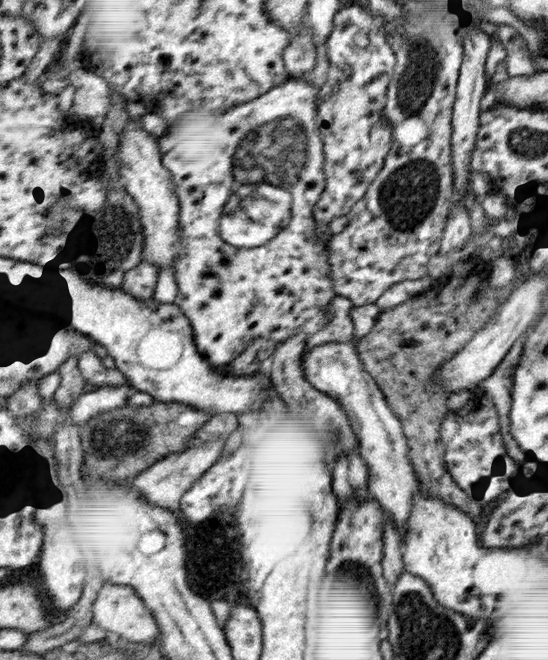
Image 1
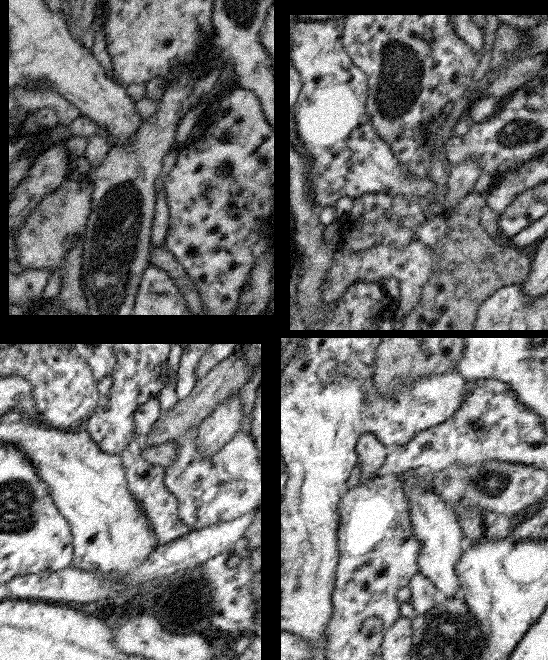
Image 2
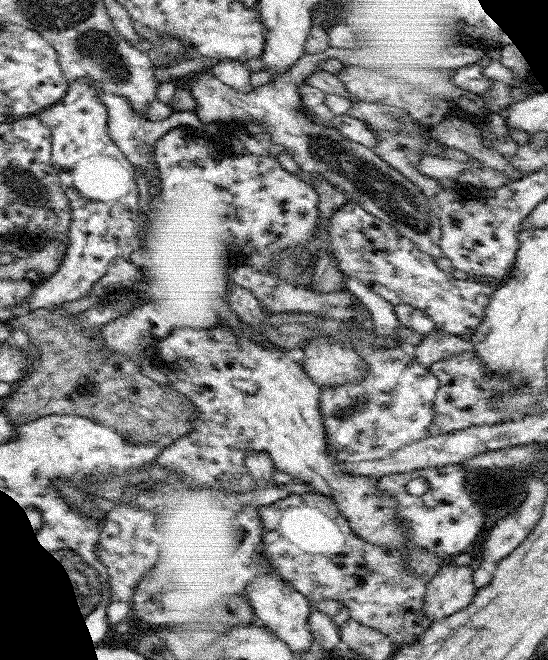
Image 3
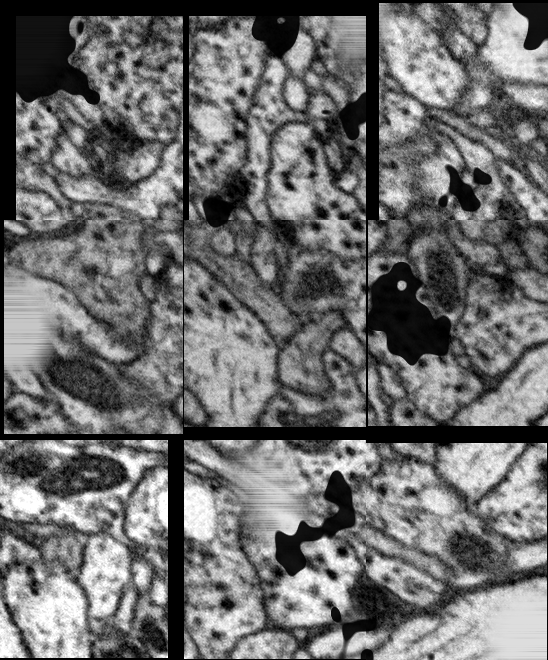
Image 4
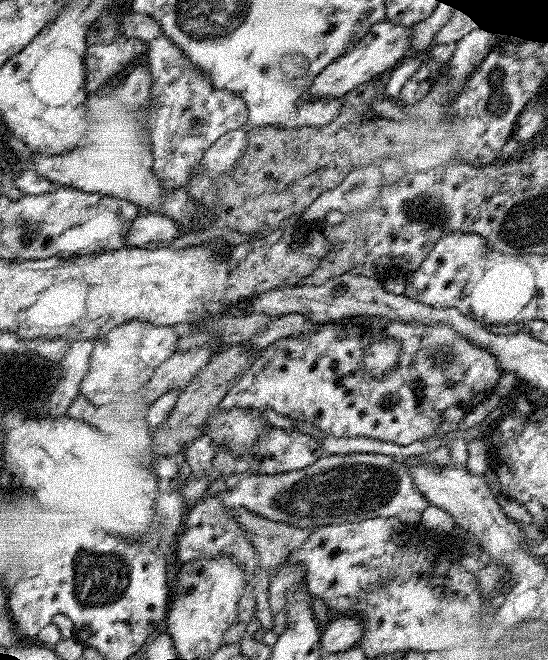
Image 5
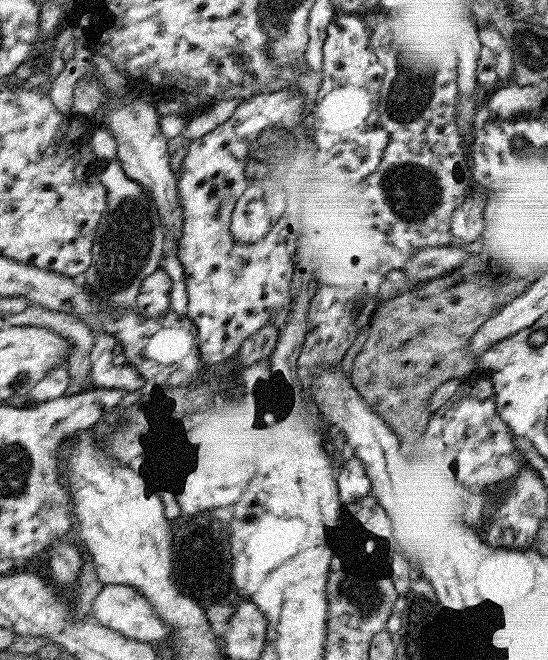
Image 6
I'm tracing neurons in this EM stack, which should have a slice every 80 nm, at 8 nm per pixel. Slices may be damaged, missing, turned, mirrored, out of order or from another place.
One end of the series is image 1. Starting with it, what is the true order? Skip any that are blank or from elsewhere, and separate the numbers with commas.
1, 6, 5, 2, 3, 4

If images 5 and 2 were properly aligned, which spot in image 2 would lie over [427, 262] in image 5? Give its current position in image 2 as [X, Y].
[355, 190]

